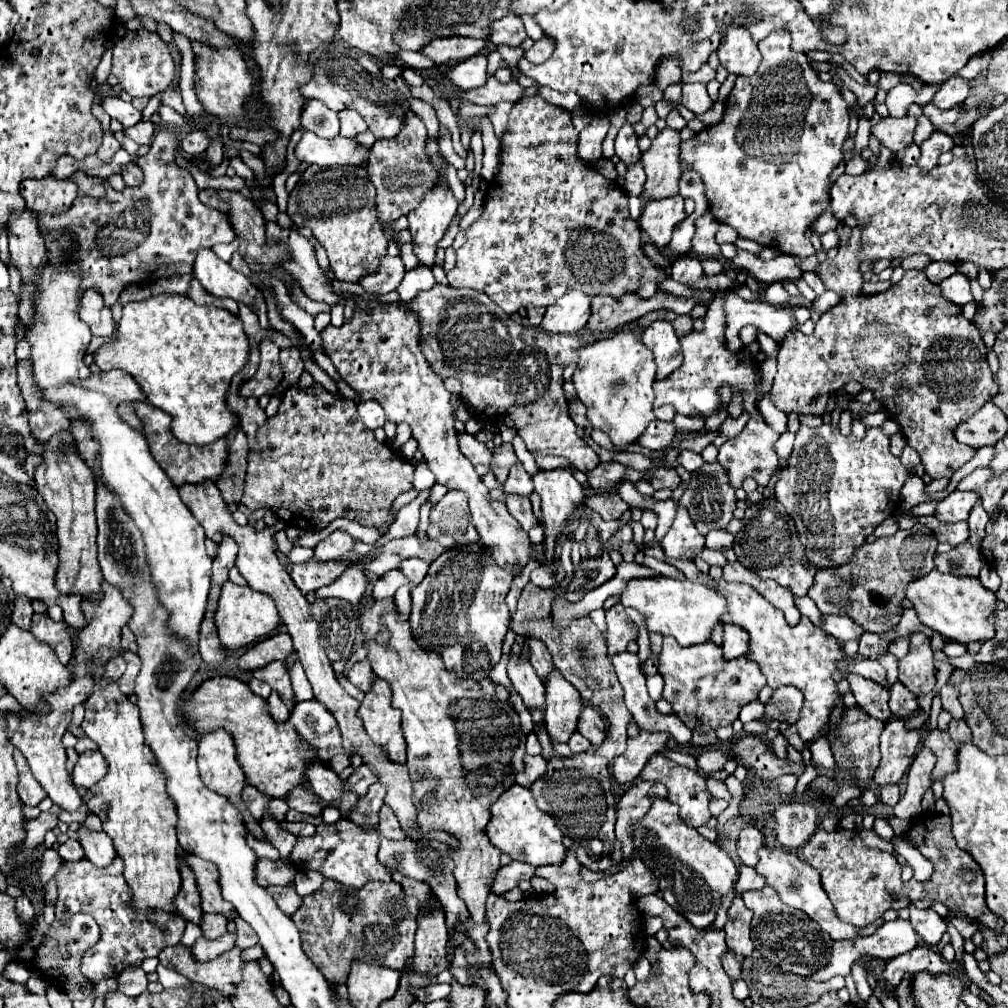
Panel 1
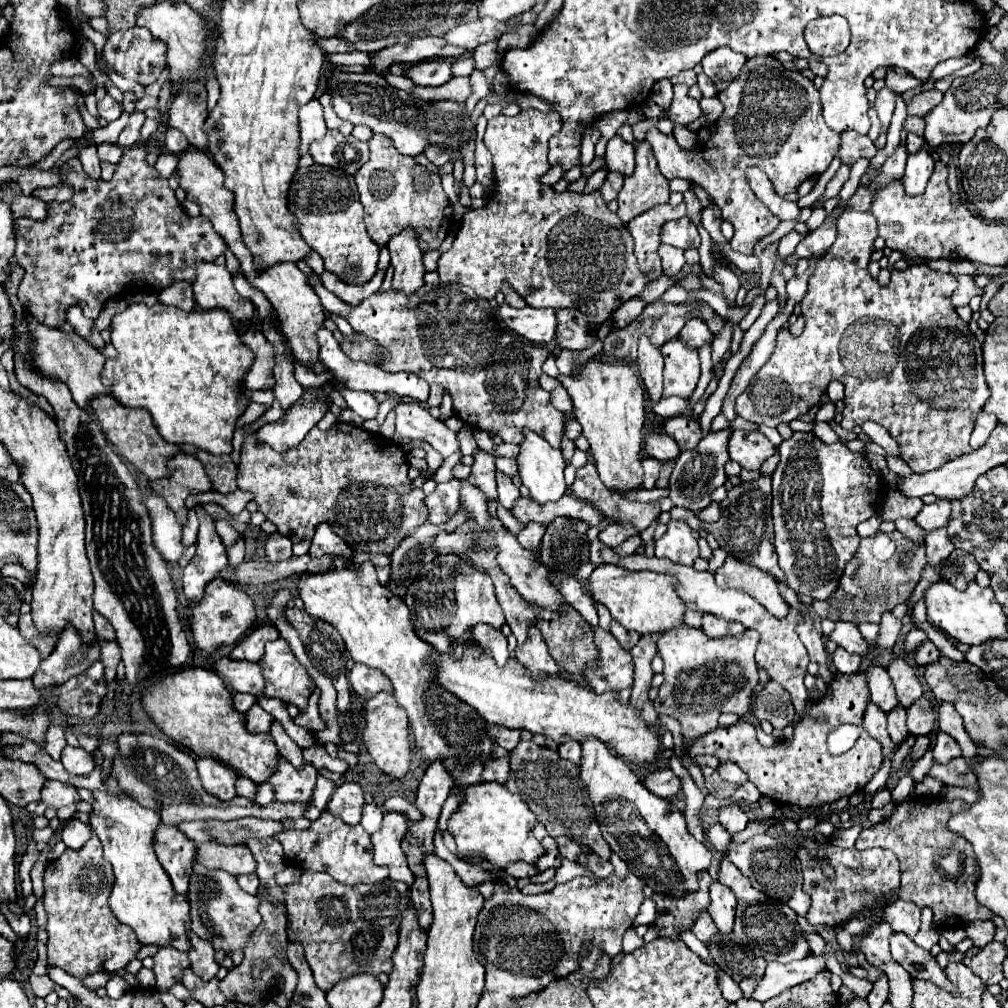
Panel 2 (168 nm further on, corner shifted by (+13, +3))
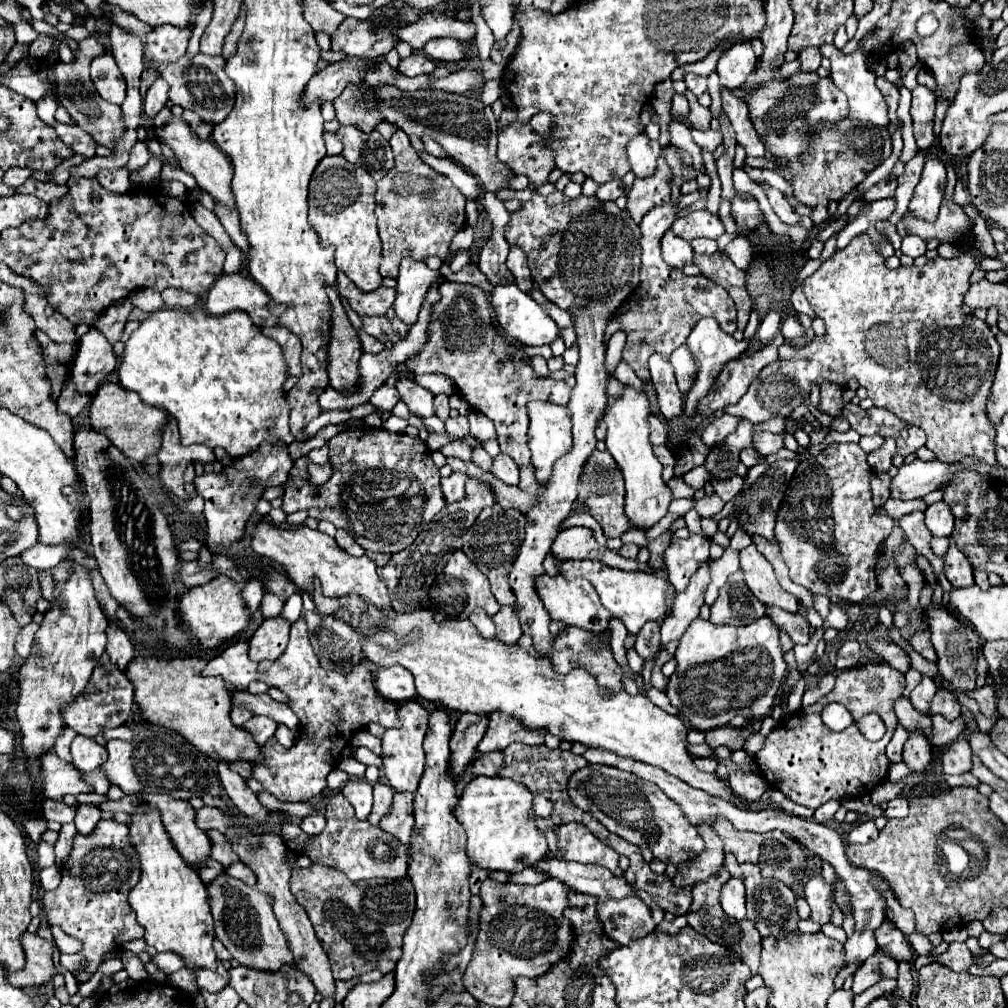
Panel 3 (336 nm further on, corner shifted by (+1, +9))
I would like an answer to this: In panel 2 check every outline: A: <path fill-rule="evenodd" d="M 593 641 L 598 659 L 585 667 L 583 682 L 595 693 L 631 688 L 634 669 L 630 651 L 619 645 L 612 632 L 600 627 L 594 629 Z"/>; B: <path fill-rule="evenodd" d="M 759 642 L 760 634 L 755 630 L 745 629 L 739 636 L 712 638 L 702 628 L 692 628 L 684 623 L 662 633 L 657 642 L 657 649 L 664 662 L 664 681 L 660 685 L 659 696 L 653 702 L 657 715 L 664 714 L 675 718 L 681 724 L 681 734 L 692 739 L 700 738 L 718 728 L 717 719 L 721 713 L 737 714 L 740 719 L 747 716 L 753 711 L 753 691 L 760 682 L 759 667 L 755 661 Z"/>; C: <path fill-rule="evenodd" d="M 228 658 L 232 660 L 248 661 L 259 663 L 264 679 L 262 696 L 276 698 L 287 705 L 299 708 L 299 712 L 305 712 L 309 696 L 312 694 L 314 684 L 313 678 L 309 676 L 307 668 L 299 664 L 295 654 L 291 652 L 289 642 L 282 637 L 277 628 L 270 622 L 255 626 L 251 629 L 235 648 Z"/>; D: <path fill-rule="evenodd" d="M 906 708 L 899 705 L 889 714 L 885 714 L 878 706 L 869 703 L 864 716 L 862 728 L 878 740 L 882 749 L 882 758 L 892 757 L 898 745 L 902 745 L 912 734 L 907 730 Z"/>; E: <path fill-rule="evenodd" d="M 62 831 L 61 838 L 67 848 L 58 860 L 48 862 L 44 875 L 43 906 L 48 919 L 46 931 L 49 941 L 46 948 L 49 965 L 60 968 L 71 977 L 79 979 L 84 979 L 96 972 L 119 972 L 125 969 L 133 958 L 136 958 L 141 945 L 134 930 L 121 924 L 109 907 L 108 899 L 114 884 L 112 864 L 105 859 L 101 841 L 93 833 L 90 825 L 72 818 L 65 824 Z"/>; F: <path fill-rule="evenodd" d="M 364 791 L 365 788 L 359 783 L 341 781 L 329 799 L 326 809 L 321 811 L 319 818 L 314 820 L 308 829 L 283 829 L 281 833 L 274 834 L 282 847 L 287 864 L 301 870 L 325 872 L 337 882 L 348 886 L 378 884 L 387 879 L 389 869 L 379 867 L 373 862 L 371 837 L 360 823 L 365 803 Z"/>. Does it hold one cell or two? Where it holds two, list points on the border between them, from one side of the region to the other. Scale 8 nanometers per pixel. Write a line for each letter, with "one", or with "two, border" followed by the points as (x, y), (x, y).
A: one
B: one
C: two, border (280, 637), (271, 640), (264, 647), (264, 653), (258, 662)
D: two, border (886, 715), (888, 733), (892, 741), (897, 745)
E: two, border (92, 832), (78, 849), (67, 848)
F: two, border (326, 809), (338, 815), (349, 824), (359, 823)

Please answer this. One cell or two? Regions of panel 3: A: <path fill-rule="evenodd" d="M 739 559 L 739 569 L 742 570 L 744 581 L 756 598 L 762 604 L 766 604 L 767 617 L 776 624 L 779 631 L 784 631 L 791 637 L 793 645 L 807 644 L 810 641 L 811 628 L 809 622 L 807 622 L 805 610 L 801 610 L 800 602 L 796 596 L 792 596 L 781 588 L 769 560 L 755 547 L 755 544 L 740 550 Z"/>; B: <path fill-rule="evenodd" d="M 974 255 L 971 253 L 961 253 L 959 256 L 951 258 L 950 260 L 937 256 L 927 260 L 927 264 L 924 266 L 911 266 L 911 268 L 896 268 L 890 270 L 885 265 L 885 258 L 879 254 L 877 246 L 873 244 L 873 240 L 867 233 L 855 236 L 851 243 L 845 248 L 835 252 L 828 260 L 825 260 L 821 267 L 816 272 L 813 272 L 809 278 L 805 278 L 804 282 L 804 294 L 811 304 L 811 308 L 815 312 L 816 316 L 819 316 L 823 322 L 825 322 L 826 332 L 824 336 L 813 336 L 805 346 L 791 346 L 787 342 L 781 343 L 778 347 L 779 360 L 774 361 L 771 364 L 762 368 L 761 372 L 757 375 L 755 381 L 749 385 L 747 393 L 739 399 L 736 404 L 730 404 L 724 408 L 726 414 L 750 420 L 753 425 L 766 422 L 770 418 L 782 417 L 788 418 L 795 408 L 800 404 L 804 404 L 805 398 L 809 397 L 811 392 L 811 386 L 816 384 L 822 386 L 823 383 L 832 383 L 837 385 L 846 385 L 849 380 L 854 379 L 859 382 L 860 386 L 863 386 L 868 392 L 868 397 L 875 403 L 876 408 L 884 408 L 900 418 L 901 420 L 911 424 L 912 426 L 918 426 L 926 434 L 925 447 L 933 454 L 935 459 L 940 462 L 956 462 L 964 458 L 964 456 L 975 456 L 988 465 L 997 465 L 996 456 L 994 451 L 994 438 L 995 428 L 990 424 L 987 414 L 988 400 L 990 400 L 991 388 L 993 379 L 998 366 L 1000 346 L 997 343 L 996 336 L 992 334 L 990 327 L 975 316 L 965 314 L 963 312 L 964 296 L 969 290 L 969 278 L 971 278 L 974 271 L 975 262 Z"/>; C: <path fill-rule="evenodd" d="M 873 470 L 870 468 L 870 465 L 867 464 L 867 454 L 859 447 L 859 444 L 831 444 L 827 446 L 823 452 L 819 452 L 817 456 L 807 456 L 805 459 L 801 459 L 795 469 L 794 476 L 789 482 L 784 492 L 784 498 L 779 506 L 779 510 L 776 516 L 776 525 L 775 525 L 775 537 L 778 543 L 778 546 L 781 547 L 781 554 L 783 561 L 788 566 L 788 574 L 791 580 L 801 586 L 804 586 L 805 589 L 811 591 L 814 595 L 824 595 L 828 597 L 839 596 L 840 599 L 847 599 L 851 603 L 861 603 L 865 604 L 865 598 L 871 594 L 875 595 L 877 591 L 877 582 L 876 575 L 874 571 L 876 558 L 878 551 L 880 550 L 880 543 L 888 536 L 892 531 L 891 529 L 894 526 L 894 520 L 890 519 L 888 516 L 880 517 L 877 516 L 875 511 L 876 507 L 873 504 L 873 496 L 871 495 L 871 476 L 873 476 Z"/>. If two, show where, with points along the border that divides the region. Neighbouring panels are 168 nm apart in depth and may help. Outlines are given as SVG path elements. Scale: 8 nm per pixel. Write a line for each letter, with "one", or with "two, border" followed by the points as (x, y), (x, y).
A: two, border (766, 605), (775, 605), (793, 612), (800, 610)
B: one
C: one

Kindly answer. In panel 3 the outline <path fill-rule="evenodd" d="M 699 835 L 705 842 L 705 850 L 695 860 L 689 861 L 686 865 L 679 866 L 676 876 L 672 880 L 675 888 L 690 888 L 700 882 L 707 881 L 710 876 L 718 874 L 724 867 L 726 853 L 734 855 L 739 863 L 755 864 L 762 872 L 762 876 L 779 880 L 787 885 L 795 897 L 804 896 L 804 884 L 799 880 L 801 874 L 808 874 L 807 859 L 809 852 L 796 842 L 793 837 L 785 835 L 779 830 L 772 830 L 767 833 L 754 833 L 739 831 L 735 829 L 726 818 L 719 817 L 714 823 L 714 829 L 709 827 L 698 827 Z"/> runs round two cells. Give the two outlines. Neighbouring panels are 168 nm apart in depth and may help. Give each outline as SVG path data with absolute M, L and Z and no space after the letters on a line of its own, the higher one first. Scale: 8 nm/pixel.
M722 817L716 819L714 831L721 837L725 853L734 855L739 863L757 865L762 872L762 876L783 882L790 888L795 897L804 896L804 884L799 880L799 876L808 874L807 859L810 854L793 837L785 835L779 830L772 830L767 833L739 831L735 829L731 822Z
M698 827L699 835L705 842L705 850L695 860L679 866L672 880L675 888L690 888L700 882L707 881L710 876L718 874L724 867L725 851L723 841L714 829Z

